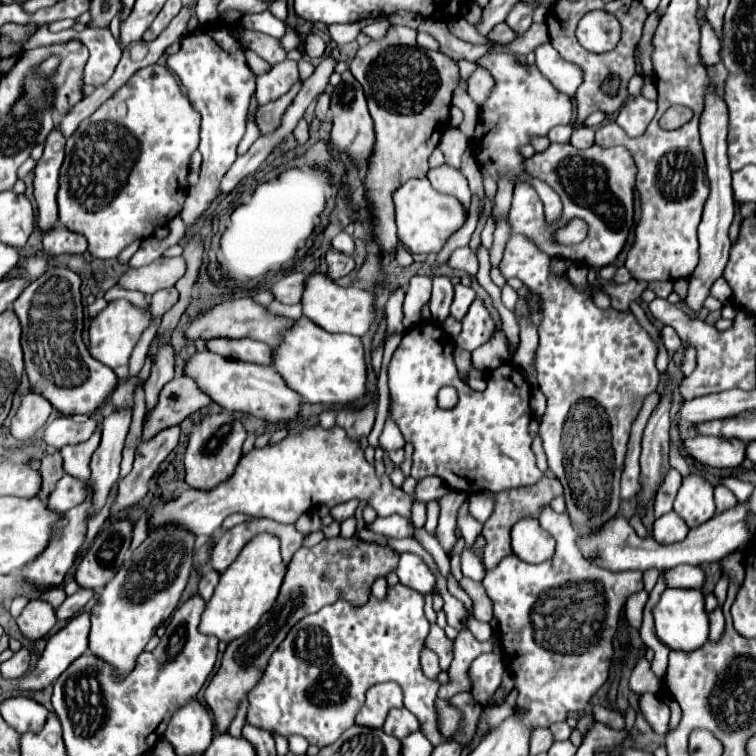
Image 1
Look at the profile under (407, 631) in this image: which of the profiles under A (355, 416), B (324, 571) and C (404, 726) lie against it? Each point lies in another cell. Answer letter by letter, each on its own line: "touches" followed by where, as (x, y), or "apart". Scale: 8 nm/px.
A: apart
B: touches (295, 624)
C: touches (414, 716)

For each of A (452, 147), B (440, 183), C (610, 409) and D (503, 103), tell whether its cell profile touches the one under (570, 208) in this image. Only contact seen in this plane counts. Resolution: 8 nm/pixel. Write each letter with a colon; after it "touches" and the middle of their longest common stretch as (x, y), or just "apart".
A: apart
B: apart
C: touches (534, 242)
D: touches (556, 194)

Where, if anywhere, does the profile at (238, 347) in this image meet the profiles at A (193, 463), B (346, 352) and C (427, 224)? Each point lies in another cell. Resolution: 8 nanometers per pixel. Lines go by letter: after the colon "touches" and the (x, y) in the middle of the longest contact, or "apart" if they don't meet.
A: apart
B: touches (271, 356)
C: apart

